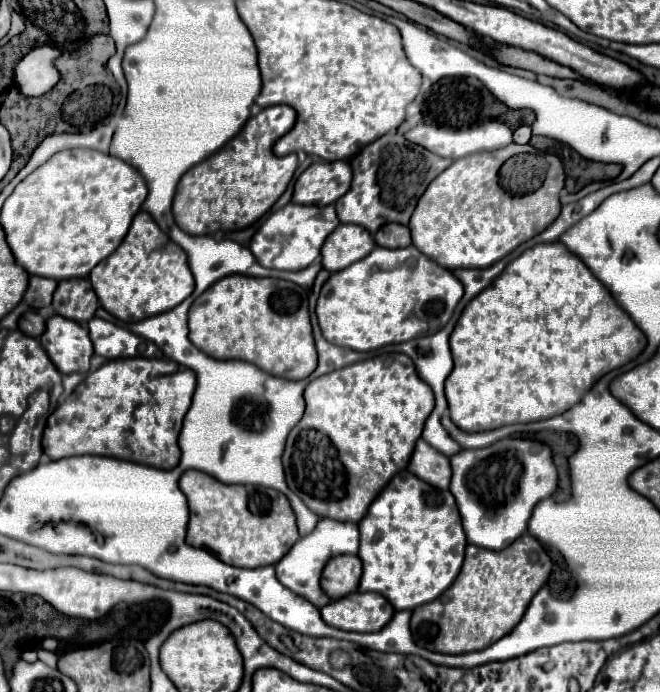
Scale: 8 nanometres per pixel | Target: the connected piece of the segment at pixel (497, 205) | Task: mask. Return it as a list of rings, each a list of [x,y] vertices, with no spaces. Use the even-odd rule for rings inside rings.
[[[511,144],[511,148],[505,146],[493,152],[479,152],[479,154],[459,158],[447,168],[447,172],[443,172],[443,176],[439,176],[439,180],[431,182],[431,188],[427,188],[427,192],[423,194],[423,200],[419,200],[409,222],[413,246],[419,248],[419,252],[423,252],[425,256],[431,256],[431,260],[435,260],[437,264],[443,264],[443,268],[449,268],[449,270],[483,268],[499,262],[509,252],[513,252],[519,244],[531,240],[533,236],[537,236],[557,220],[561,212],[559,192],[565,184],[565,172],[563,172],[561,160],[557,156],[555,160],[551,160],[551,168],[547,170],[547,180],[539,190],[527,196],[507,196],[507,192],[503,192],[503,188],[499,188],[497,184],[497,172],[503,166],[503,160],[513,156],[513,146],[515,144]]]

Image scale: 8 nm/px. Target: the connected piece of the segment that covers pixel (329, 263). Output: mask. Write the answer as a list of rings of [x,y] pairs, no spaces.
[[[339,224],[331,236],[327,236],[321,258],[323,268],[329,272],[337,272],[347,268],[349,264],[365,258],[375,248],[373,236],[357,224]]]

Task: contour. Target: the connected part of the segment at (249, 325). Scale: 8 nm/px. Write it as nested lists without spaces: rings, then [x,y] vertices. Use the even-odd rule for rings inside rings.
[[[241,274],[217,280],[189,308],[189,340],[211,358],[245,360],[257,364],[267,374],[287,380],[303,380],[317,368],[317,350],[309,322],[307,292],[301,286],[283,280],[249,278]]]

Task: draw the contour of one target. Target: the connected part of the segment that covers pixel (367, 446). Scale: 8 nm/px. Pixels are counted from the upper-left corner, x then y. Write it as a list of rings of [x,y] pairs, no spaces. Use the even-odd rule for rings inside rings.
[[[393,354],[391,364],[385,364],[379,358],[369,358],[315,378],[305,388],[305,402],[305,416],[289,432],[283,452],[287,484],[319,518],[357,524],[387,482],[407,468],[415,442],[421,438],[423,424],[435,406],[433,390],[419,378],[417,368],[407,354]]]

